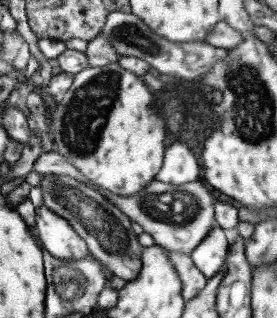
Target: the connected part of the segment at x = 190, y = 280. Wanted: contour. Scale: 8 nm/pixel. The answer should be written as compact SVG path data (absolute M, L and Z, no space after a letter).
M167 251L167 258L179 276L181 297L185 301L197 297L205 287L208 278L205 278L203 273L191 262L191 257L187 253Z

